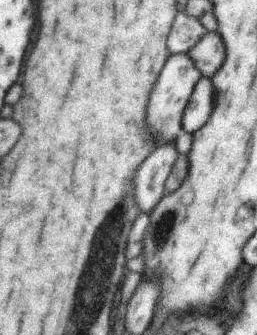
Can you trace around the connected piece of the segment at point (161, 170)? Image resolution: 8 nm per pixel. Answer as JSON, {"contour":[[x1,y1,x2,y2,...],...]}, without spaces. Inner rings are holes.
{"contour":[[163,143,138,170,135,194,143,213,152,212,167,194,166,182,180,155,176,143]]}

